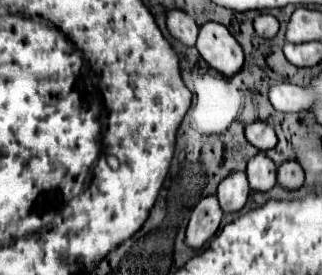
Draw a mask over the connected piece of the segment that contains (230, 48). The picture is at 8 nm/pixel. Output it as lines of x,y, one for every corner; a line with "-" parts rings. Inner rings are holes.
208,21
200,27
196,49
210,67
214,67
226,77
236,75
244,63
240,43
230,35
230,31
222,23
216,21

